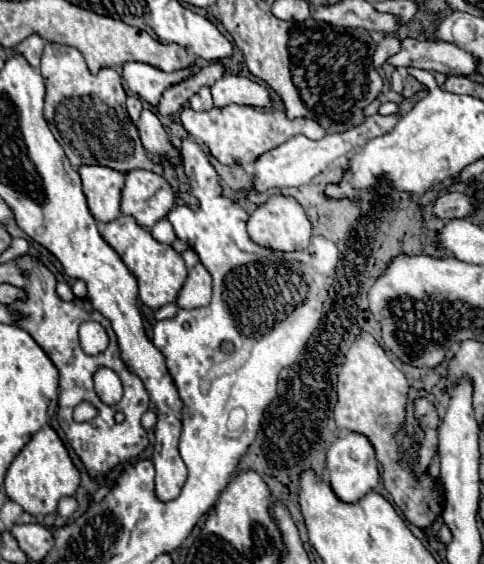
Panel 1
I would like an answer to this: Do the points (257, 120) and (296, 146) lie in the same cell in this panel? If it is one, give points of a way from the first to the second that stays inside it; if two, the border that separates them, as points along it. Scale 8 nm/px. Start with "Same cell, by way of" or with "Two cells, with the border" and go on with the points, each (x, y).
Two cells, with the border (253, 163), (257, 157), (286, 143), (291, 137), (301, 134), (305, 135), (305, 137), (319, 140), (328, 134)

